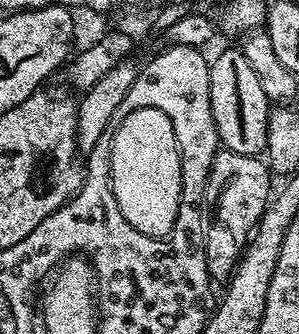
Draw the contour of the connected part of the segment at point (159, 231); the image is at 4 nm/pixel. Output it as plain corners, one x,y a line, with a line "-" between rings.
140,107
121,118
117,125
112,133
110,186
116,195
120,215
124,215
124,219
128,219
128,223
132,223
132,227
136,227
136,231
140,231
144,235
159,239
169,238
174,231
176,215
182,202
180,151
176,143
176,131
172,127
172,119
156,107

